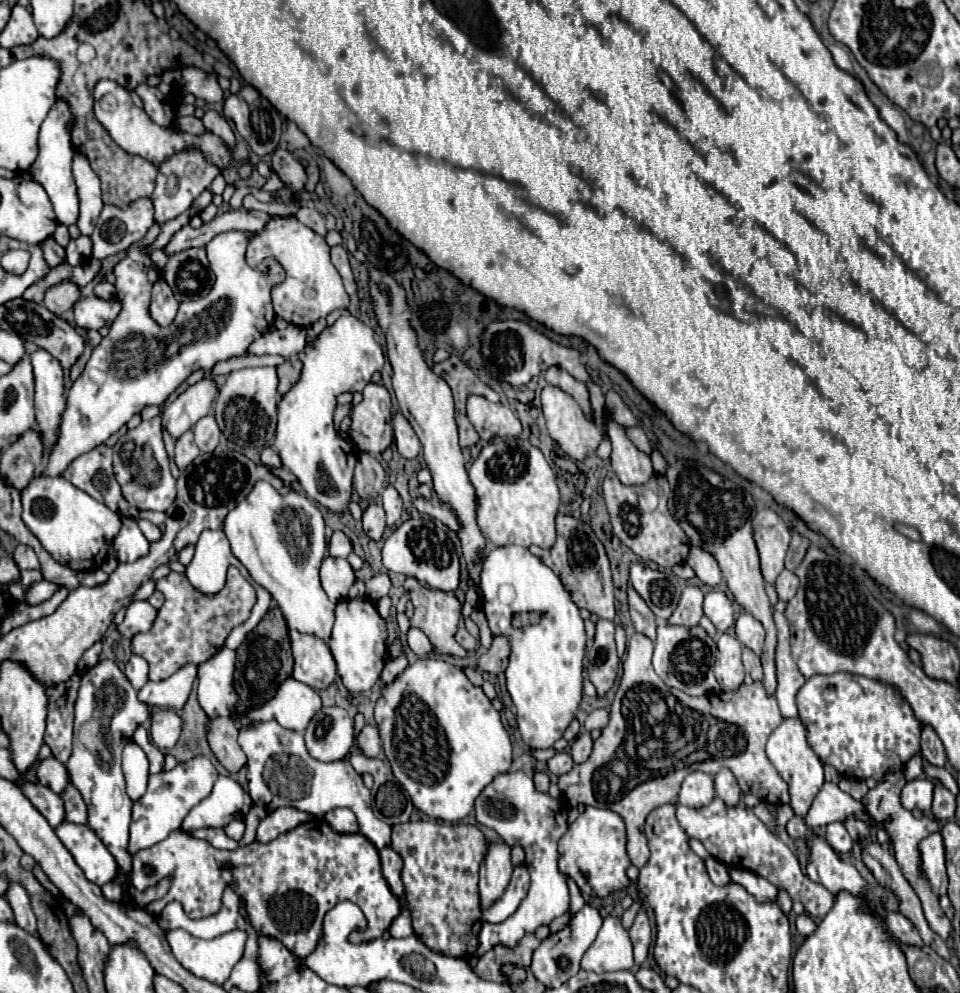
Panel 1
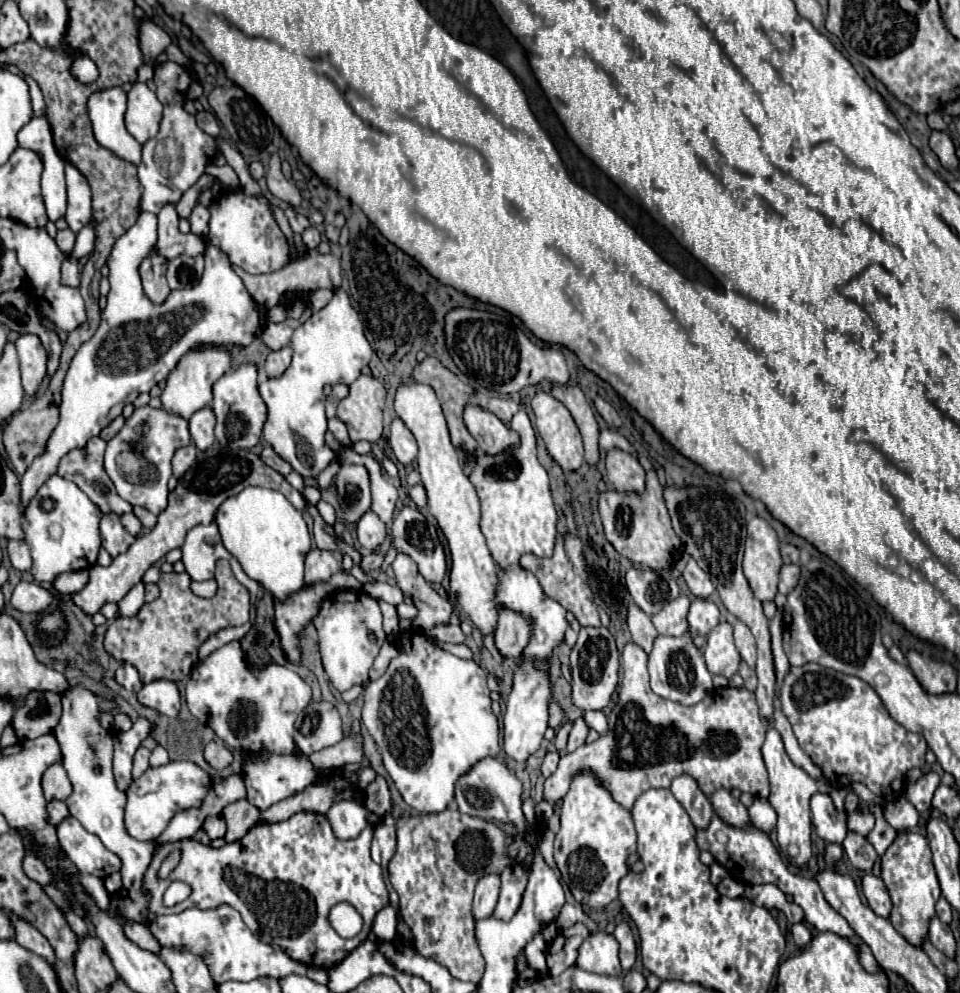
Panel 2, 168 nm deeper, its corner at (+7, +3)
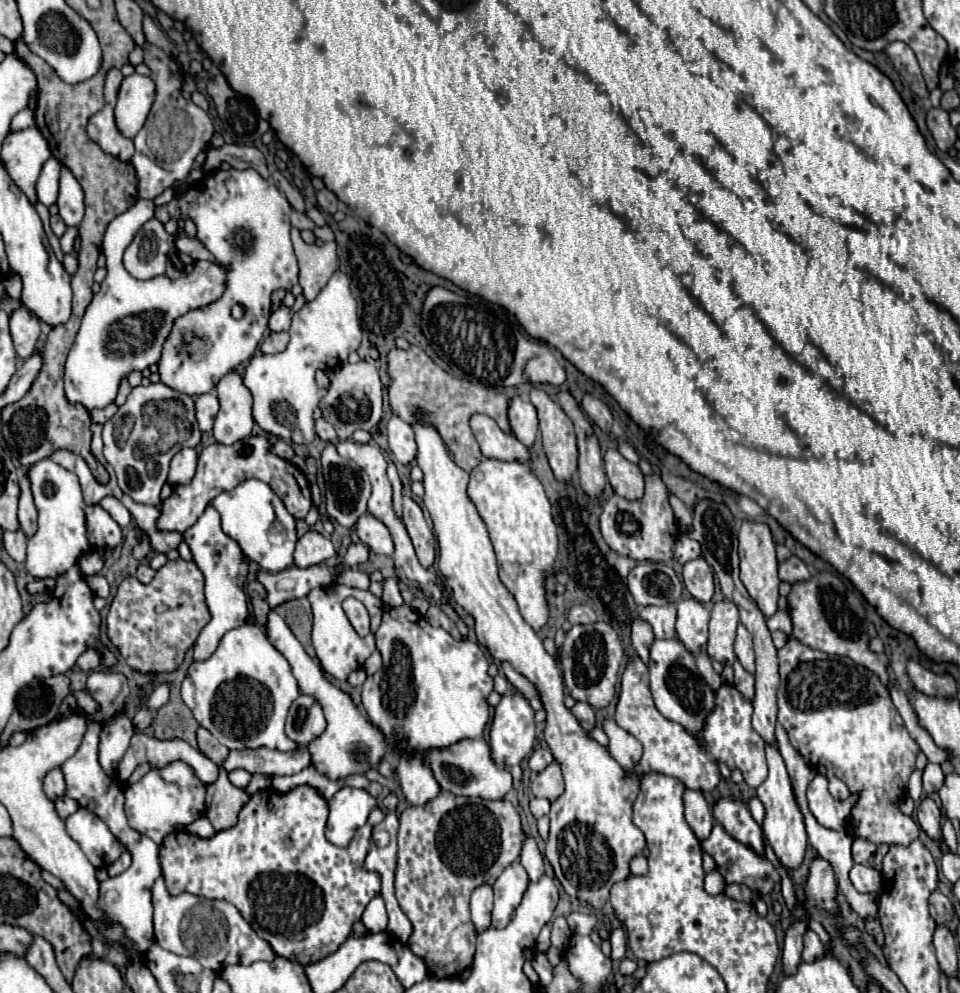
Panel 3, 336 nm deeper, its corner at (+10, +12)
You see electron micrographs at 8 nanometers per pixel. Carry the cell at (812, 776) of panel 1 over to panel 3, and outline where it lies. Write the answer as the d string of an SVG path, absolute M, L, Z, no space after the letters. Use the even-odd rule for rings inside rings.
M774 744L766 746L766 760L768 760L768 778L758 786L758 800L764 804L764 810L766 810L764 820L762 820L762 832L768 844L772 846L772 850L776 852L778 860L782 862L782 866L788 870L796 870L802 864L804 852L808 846L804 818L798 808L790 776L786 772L786 764Z

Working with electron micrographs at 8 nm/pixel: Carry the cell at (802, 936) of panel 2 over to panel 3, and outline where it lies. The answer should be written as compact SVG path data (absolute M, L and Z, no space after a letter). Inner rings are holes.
M808 930L804 934L804 954L802 954L802 958L804 960L818 960L818 956L822 956L822 952L826 952L826 948L820 942L818 934L812 932L812 930Z

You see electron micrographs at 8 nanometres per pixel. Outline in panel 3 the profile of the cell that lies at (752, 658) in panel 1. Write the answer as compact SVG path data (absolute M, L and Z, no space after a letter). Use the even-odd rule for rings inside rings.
M734 662L734 686L746 700L754 698L754 678L742 668L740 662Z

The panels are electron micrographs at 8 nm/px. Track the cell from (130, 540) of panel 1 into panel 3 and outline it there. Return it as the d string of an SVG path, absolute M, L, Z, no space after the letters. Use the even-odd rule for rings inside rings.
M100 506L86 508L86 528L92 548L114 548L122 542L120 526Z

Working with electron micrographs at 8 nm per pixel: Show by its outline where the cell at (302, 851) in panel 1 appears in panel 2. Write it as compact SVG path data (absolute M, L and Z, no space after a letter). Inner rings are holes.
M297 813L291 819L273 825L257 823L243 839L225 843L219 849L195 839L157 845L153 861L143 877L143 893L149 895L149 913L181 913L191 907L215 909L227 903L241 913L245 925L263 943L273 949L287 951L291 959L309 967L329 969L341 963L367 939L375 915L389 905L381 867L373 863L369 853L374 828L374 825L367 825L359 837L341 841L331 831L325 815ZM173 849L181 849L183 859L171 875L161 881L157 879L157 869ZM173 881L187 883L191 887L191 895L175 907L165 907L163 893ZM341 901L357 907L365 921L355 939L339 937L327 921L329 909Z

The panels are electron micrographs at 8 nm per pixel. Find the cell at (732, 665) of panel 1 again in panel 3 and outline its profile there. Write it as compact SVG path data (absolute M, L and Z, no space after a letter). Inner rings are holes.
M730 600L716 602L710 614L710 634L708 634L708 656L730 666L734 656L734 638L738 626L738 608Z

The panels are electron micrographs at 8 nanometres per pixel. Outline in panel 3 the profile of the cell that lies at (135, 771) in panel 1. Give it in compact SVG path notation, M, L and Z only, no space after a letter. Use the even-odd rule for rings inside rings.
M120 716L116 718L116 722L104 726L98 746L98 762L108 776L116 774L118 762L122 760L132 734L134 734L134 724L128 716Z

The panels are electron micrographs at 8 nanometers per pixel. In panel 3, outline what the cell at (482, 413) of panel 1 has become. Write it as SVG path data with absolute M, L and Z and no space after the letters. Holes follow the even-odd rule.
M474 414L470 420L470 426L486 458L496 458L496 460L506 460L506 462L518 460L518 462L530 464L528 448L522 442L518 442L516 436L502 432L490 416Z

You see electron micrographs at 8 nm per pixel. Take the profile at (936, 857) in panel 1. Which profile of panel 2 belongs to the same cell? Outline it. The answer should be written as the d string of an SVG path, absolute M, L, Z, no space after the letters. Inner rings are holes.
M899 833L881 859L881 879L891 895L893 911L891 925L913 945L921 945L927 937L929 919L935 915L935 903L941 897L941 887L931 861L929 841L919 833Z

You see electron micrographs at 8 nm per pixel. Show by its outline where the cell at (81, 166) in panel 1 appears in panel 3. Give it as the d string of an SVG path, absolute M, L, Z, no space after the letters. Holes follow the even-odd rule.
M62 168L60 194L58 194L58 214L66 226L78 226L84 216L84 190L68 168Z

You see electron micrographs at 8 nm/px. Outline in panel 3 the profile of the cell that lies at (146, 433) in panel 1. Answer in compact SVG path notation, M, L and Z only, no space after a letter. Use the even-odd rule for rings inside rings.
M162 382L132 388L128 400L112 416L112 428L104 428L102 432L104 456L118 476L122 492L132 496L134 502L152 506L160 504L160 490L166 482L172 456L182 450L184 444L194 444L196 448L200 436L202 432L194 418L194 400L182 392L174 392ZM134 446L138 448L138 456L134 456Z

